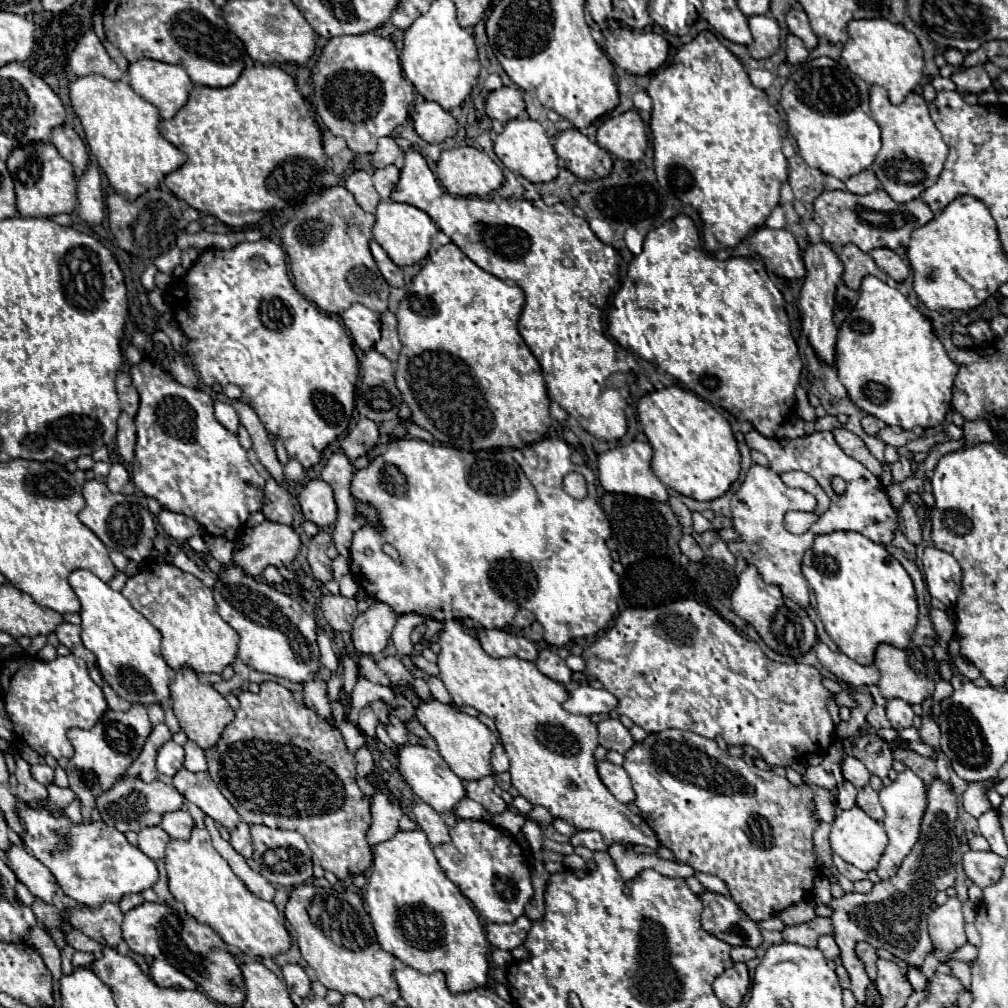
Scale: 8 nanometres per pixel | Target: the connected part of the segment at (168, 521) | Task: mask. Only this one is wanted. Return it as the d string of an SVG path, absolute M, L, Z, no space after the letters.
M166 508L160 510L158 514L158 522L162 524L162 528L166 530L166 534L178 542L188 540L190 536L200 536L202 534L202 526L198 522L194 522L192 518L184 516L184 514L176 514L170 512Z

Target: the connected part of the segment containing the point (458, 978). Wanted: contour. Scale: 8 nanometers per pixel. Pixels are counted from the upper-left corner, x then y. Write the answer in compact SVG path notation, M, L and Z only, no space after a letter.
M398 830L394 838L374 846L374 864L372 864L372 874L368 876L364 906L372 918L372 926L376 930L376 940L380 948L396 956L402 964L422 974L442 970L446 974L450 992L468 992L488 982L486 956L490 944L486 940L484 928L470 900L460 892L460 888L452 880L448 880L448 876L440 868L432 852L432 846L422 830L410 830L410 832Z

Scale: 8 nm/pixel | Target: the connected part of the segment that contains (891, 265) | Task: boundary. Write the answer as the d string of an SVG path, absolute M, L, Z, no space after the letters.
M874 248L874 250L870 252L870 256L872 256L874 262L876 262L890 278L894 278L896 282L902 282L902 280L908 276L908 272L910 272L908 264L906 264L894 250L890 250L890 248Z

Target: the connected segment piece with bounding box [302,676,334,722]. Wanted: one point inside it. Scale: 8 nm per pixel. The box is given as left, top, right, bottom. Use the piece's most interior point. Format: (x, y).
(315, 694)

